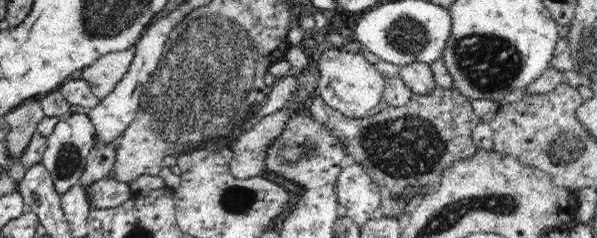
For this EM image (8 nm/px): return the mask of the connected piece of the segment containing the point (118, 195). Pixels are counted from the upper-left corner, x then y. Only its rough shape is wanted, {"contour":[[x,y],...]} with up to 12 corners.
{"contour":[[93,182],[91,209],[122,206],[134,198],[128,183]]}

